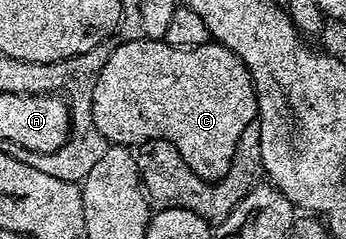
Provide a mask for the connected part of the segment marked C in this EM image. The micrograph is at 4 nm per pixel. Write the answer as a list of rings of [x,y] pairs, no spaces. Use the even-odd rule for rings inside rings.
[[[133,38],[117,43],[110,54],[98,82],[94,86],[94,126],[112,146],[147,145],[165,140],[182,154],[186,166],[203,180],[217,181],[230,170],[238,138],[242,130],[257,119],[256,88],[252,76],[238,57],[226,46],[215,42],[200,44],[196,48],[176,48],[164,40]]]

